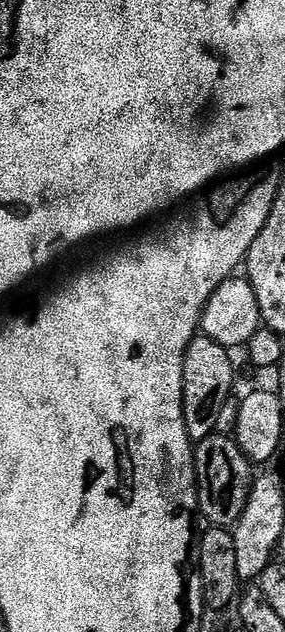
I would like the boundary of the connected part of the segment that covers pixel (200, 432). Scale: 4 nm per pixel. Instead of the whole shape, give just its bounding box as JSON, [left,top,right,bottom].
[183,336,235,444]

